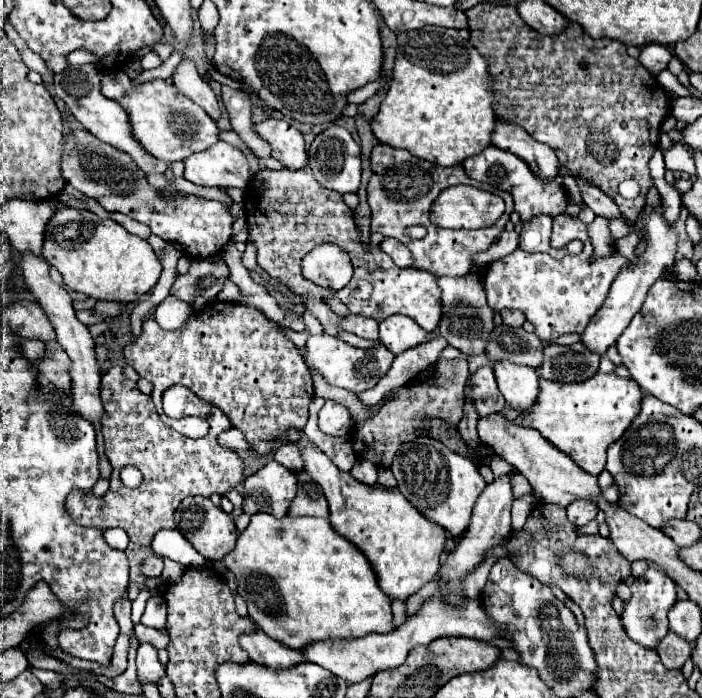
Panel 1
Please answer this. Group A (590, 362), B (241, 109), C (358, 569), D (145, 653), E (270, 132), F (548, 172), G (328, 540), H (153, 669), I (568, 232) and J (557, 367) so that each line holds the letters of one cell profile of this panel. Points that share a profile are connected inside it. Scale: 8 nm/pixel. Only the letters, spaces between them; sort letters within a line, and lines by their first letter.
A J
B
C G
D H
E
F
I

